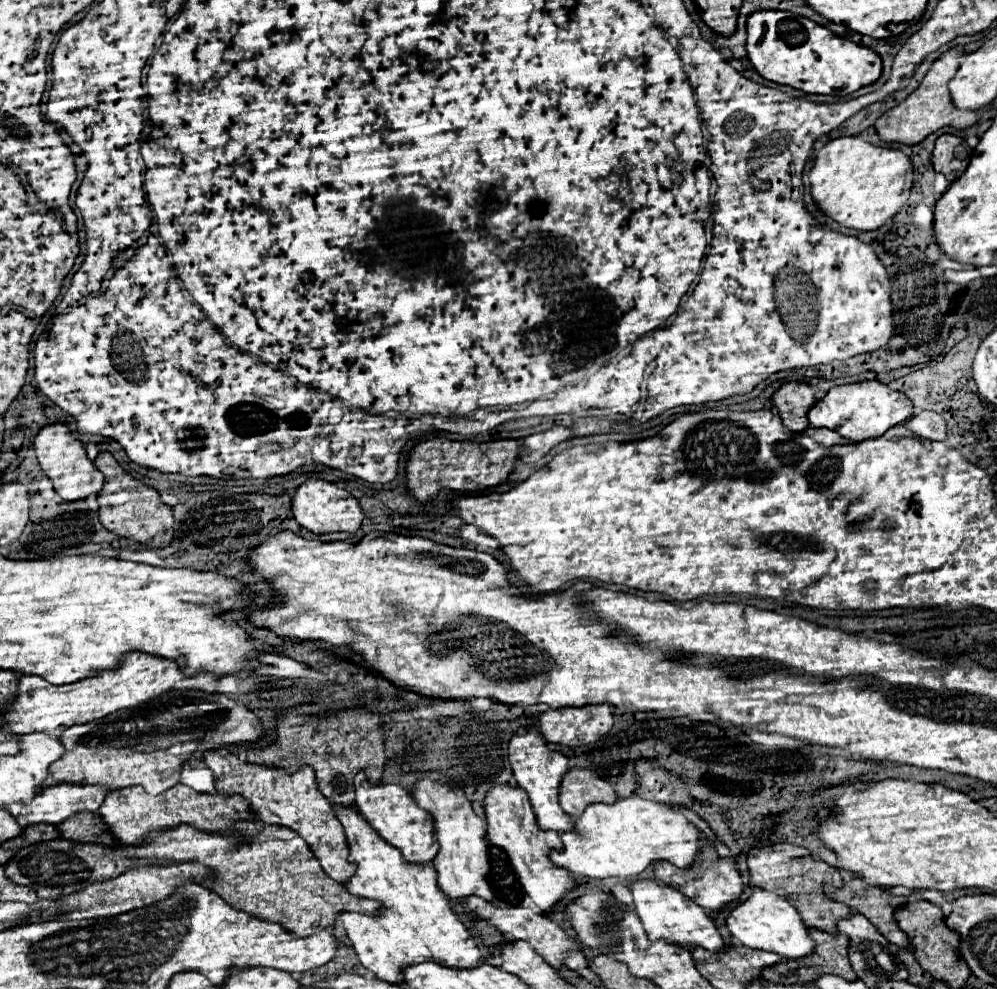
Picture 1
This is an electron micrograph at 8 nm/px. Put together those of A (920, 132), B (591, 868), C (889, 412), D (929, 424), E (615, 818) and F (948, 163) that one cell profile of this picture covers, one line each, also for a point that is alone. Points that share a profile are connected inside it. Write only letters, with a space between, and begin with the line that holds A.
A
B E
C
D
F

